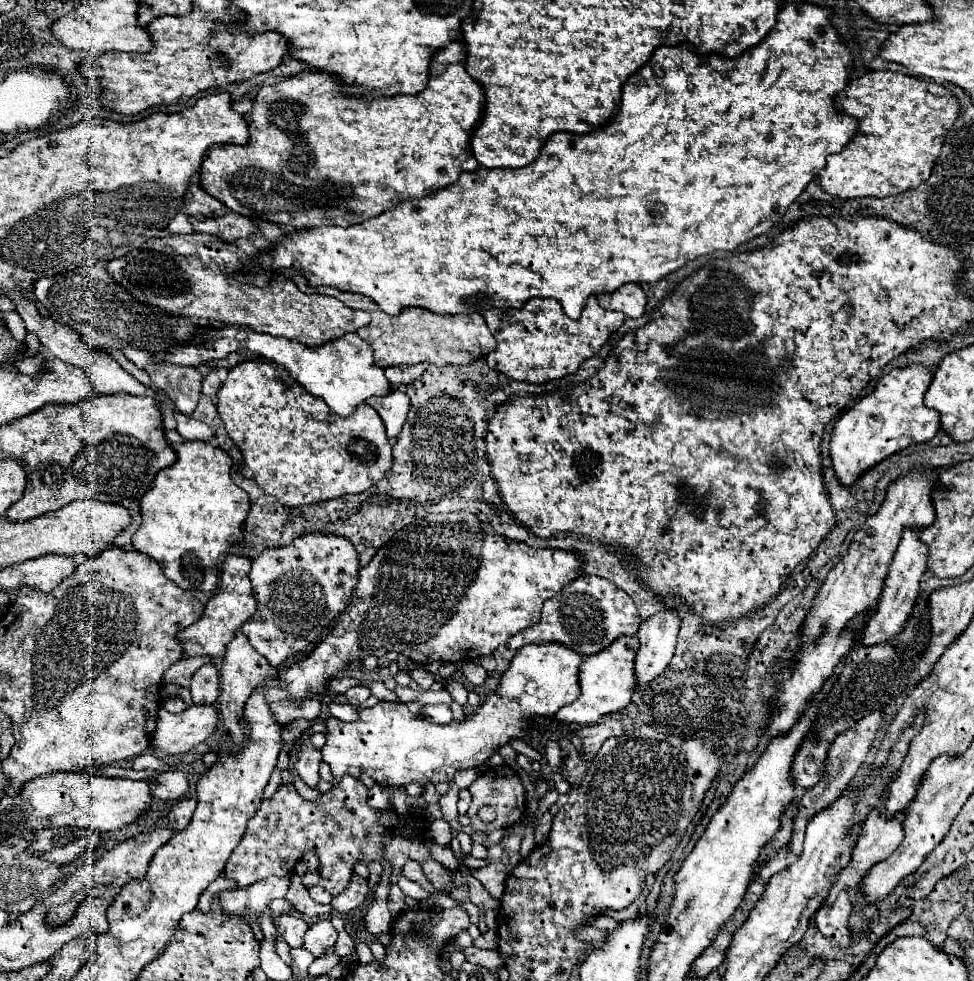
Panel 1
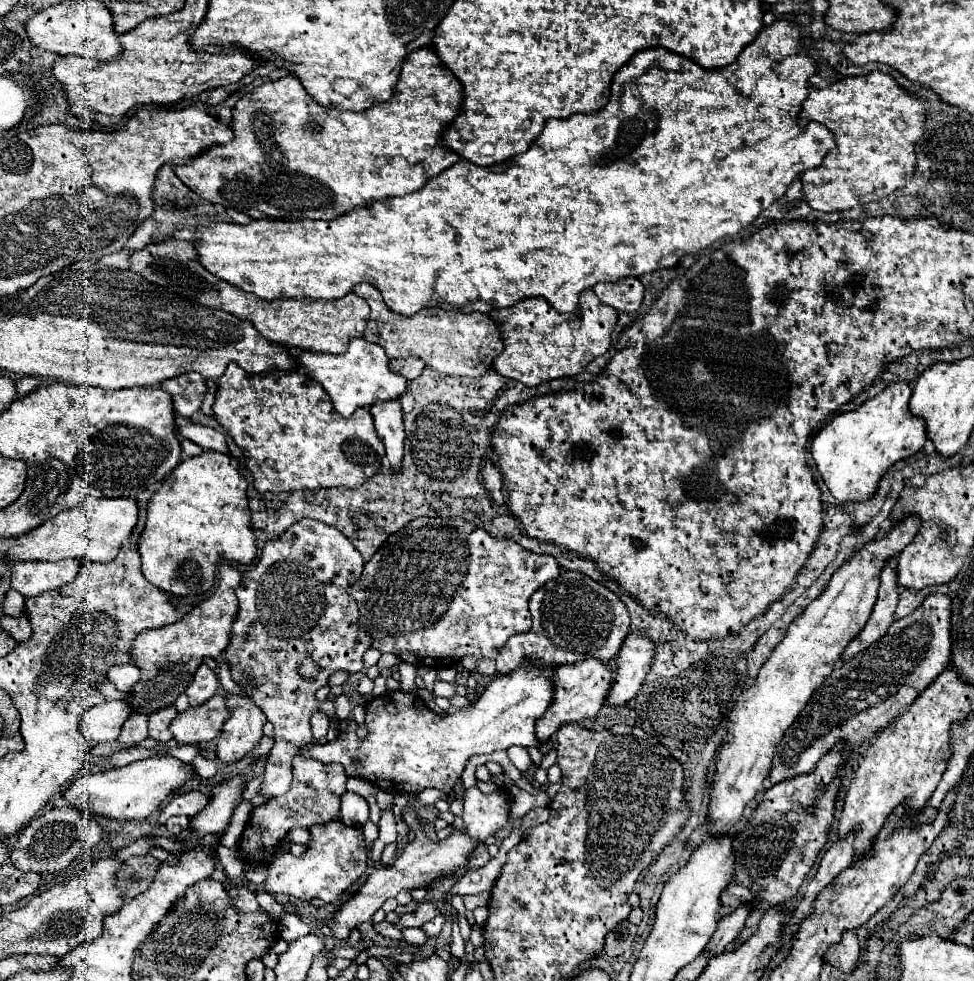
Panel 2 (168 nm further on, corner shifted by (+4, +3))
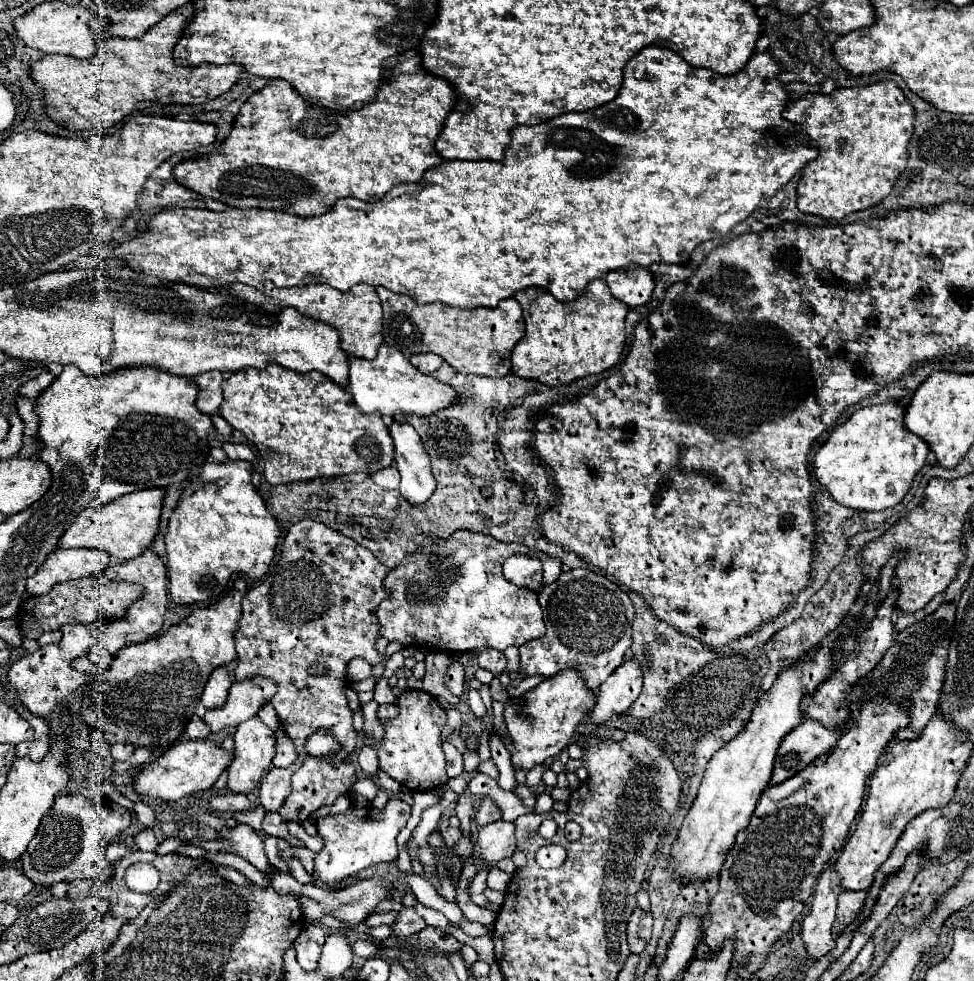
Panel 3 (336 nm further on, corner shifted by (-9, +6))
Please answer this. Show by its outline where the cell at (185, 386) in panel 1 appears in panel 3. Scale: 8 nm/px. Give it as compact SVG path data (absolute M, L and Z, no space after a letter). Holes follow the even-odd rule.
M207 374L209 378L197 378L197 386L199 386L199 394L195 400L195 406L199 412L203 414L215 414L219 404L221 404L221 386L219 386L219 378Z

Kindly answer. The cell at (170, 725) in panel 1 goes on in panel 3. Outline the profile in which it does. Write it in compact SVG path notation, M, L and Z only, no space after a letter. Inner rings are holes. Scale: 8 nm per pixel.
M253 678L251 682L233 682L229 698L223 708L207 710L203 722L211 728L211 732L221 732L227 728L235 728L237 724L253 718L263 700L269 700L275 694L275 682L269 678Z

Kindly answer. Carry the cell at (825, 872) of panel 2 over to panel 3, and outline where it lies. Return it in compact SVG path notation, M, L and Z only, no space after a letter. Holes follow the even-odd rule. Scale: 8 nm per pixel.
M829 866L821 874L821 878L815 886L811 912L803 918L803 924L801 924L803 942L805 942L805 948L807 948L811 960L819 960L821 956L825 956L827 952L831 952L835 948L835 940L831 936L831 926L835 920L837 898L841 892L843 892L841 878L835 872L835 866Z

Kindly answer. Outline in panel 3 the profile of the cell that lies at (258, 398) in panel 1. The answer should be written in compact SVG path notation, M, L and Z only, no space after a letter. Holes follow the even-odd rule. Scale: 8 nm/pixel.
M271 364L265 370L245 368L233 372L227 380L223 380L223 402L219 406L219 414L233 428L241 430L251 444L257 446L265 462L265 480L271 486L313 478L335 478L353 472L375 474L393 464L395 448L383 416L379 412L365 414L357 410L357 406L351 402L351 392L337 386L333 380L317 370L301 374Z

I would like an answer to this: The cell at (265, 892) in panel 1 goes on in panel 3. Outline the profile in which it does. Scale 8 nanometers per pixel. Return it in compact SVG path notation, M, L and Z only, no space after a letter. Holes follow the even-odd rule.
M389 800L383 810L377 810L375 806L367 808L355 808L351 806L345 814L335 816L323 816L317 818L315 826L319 830L319 836L323 836L323 850L315 854L315 880L323 886L335 886L343 882L345 878L357 874L359 870L365 870L379 862L391 862L397 858L397 834L407 824L411 816L411 806L405 800Z

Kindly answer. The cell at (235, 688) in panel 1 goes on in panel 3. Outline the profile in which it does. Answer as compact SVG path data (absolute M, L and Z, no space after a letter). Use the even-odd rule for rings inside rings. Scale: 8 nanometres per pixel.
M259 716L241 722L235 728L235 758L229 772L229 790L247 794L259 786L265 770L275 756L275 732L259 720Z

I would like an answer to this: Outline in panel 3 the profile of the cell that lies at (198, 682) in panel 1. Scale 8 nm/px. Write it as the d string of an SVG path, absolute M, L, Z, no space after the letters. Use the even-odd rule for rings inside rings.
M219 666L213 670L213 674L209 676L209 682L205 684L205 690L201 694L201 702L205 708L219 708L223 706L223 702L227 700L227 692L231 688L231 676L229 672Z

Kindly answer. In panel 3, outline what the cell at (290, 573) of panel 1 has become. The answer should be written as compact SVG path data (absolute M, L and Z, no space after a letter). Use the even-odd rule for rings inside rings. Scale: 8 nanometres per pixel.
M299 520L287 530L281 558L271 568L275 570L269 570L261 584L249 588L243 598L243 616L235 634L235 680L243 682L253 676L263 676L273 678L277 684L277 694L271 698L271 704L297 748L295 764L289 768L269 768L259 788L263 808L277 812L291 794L293 772L299 770L307 756L303 750L305 740L317 728L329 728L331 736L343 746L337 756L327 756L333 762L347 758L357 746L359 734L353 728L353 712L343 694L347 686L345 670L353 658L365 658L371 666L383 661L375 648L379 638L375 610L387 598L383 588L387 568L371 550L315 520ZM311 662L331 662L331 674L319 678L309 676L307 668Z

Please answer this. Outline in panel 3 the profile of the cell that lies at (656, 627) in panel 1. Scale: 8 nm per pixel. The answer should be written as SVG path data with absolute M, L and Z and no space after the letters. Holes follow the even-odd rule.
M629 658L607 678L597 690L597 702L591 712L593 724L603 724L613 714L623 714L639 698L643 690L643 668L635 658Z

